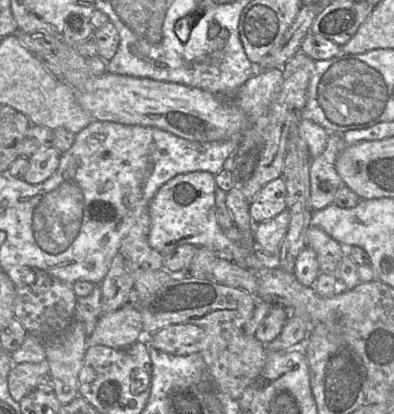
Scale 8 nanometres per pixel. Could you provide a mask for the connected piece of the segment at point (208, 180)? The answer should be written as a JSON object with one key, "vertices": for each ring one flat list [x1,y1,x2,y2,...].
{"vertices":[[205,171,178,174,165,182,155,193,149,204,149,246,163,256,180,245,192,244,208,248,254,273,260,272,271,260,256,249,249,251,245,246,230,240,219,226,215,204,215,176]]}

